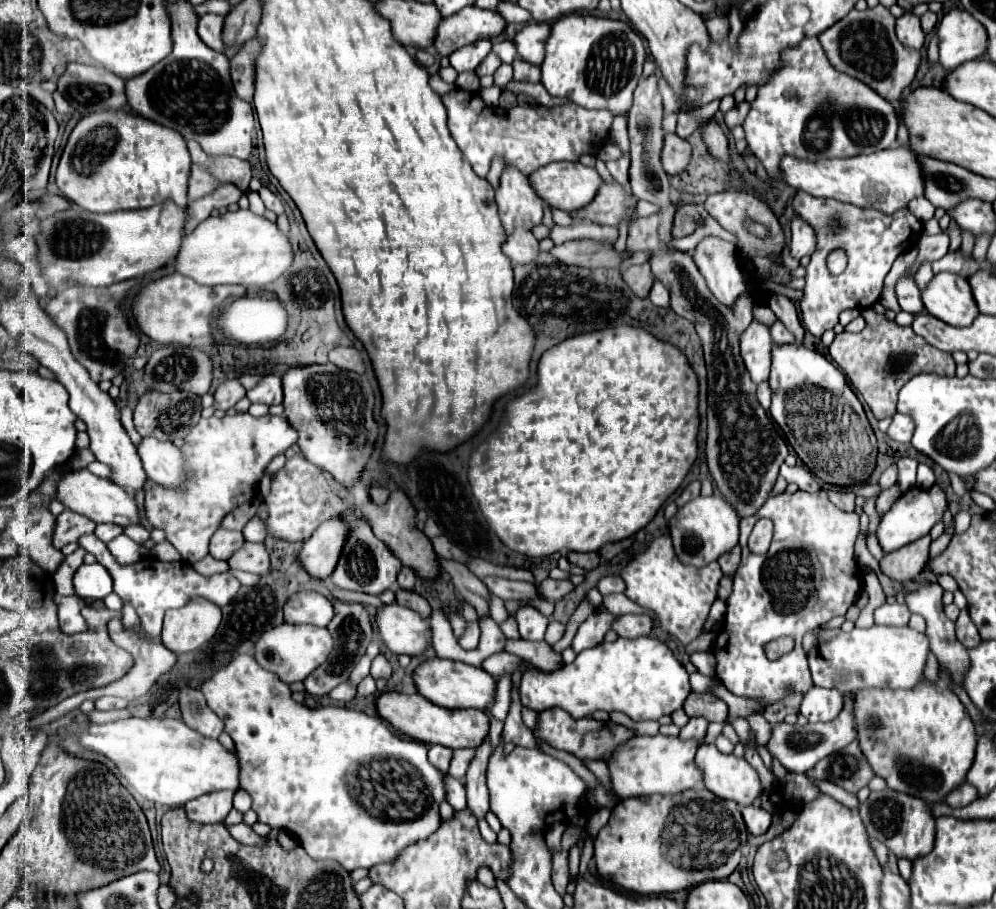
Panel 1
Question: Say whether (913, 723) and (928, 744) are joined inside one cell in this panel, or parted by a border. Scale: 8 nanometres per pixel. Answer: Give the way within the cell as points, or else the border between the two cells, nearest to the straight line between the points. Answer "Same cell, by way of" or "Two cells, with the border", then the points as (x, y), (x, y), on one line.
Same cell, by way of (922, 741)

